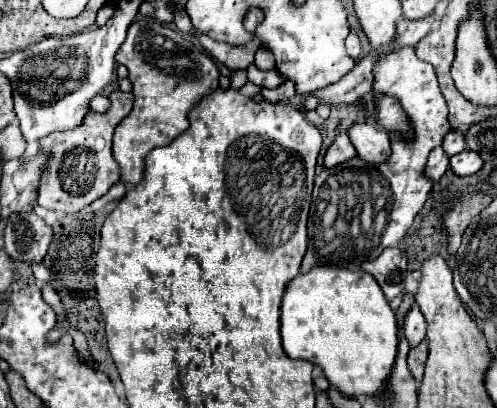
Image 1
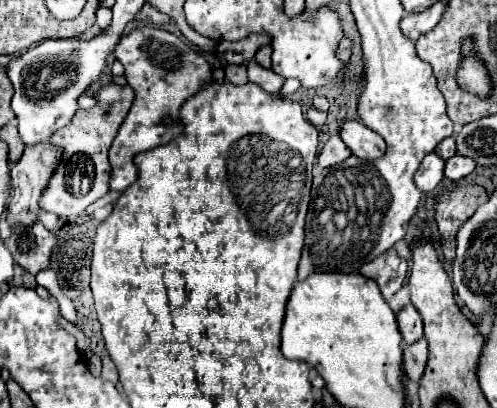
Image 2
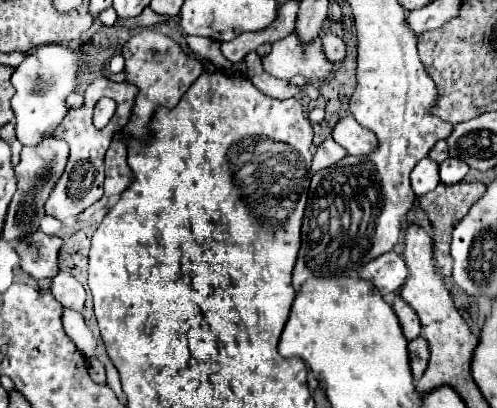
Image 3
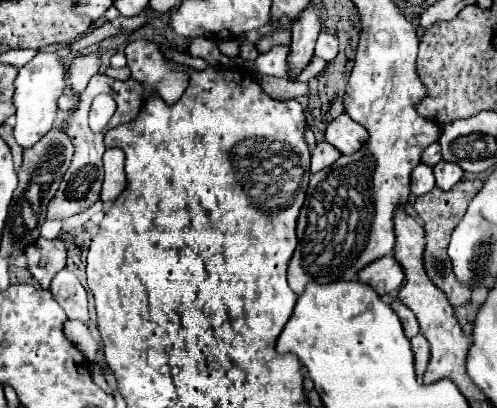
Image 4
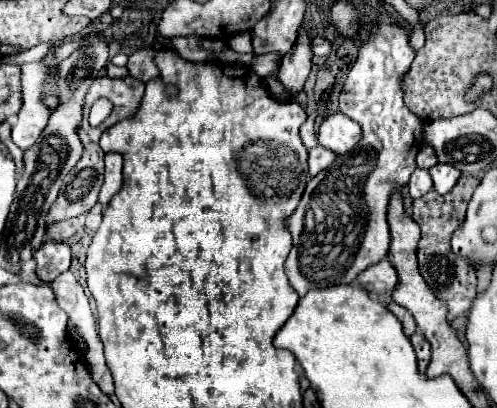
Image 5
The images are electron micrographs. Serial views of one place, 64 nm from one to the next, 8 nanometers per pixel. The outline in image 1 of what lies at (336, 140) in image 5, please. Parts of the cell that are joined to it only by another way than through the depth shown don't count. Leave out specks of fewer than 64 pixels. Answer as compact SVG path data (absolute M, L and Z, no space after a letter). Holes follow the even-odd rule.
M352 124L348 128L348 138L358 156L366 162L384 162L390 156L388 134L374 124Z

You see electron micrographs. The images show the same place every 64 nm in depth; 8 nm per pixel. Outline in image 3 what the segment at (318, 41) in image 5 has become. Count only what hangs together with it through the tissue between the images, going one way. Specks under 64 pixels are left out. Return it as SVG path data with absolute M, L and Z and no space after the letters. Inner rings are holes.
M326 33L322 45L327 59L333 63L340 62L346 56L346 44L333 33Z

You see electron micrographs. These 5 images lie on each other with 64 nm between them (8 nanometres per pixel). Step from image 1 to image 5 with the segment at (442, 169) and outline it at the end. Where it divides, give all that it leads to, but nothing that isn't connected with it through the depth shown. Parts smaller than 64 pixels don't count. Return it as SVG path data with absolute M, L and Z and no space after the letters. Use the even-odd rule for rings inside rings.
M416 168L412 172L412 176L410 176L410 182L408 182L408 194L412 198L420 198L420 196L424 196L430 190L432 190L432 178L430 178L428 170Z

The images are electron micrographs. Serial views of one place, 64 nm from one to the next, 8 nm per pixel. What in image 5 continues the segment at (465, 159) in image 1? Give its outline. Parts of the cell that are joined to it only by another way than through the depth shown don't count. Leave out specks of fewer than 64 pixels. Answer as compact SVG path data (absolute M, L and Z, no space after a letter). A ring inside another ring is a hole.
M436 164L428 172L434 180L434 190L438 194L448 194L448 190L456 184L456 180L460 176L460 172L452 164Z

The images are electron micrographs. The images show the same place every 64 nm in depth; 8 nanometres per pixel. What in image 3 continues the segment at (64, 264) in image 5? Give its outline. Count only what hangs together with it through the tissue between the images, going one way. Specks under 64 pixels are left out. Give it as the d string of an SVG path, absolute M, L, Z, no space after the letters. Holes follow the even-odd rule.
M40 230L34 232L30 238L18 242L16 252L20 256L22 270L34 276L36 280L54 278L60 270L60 246L62 238L58 236L46 236Z

